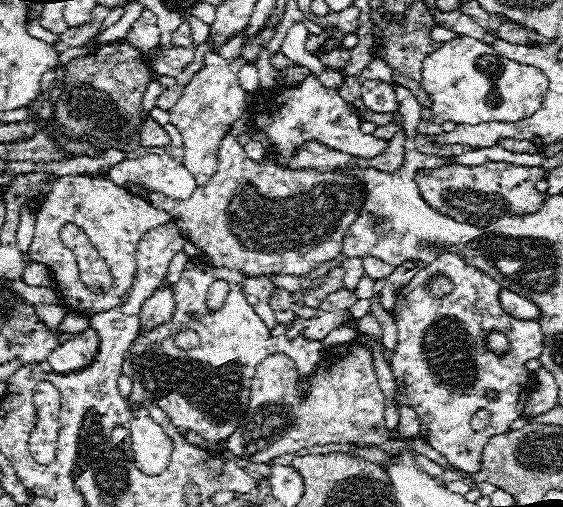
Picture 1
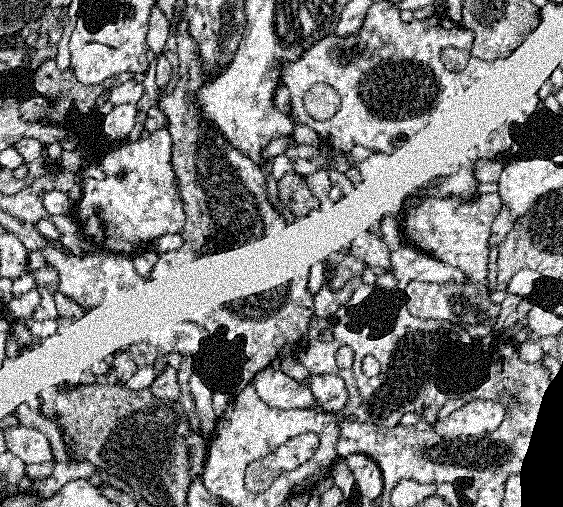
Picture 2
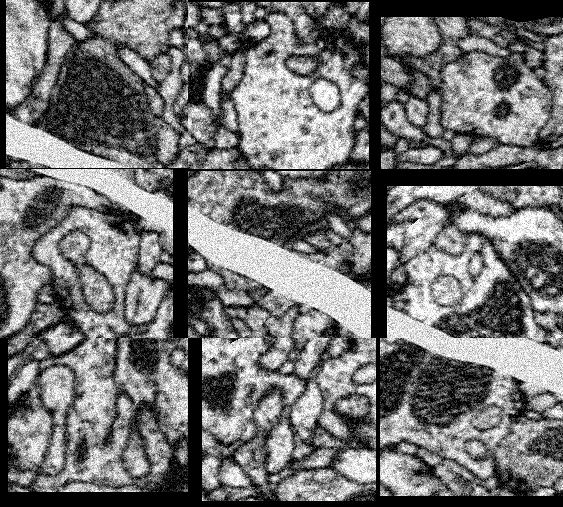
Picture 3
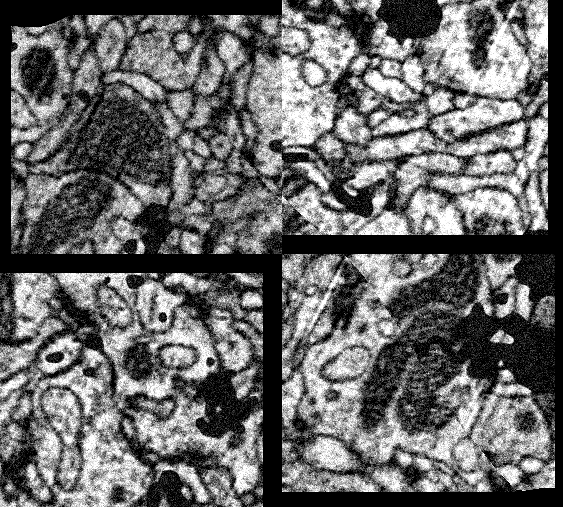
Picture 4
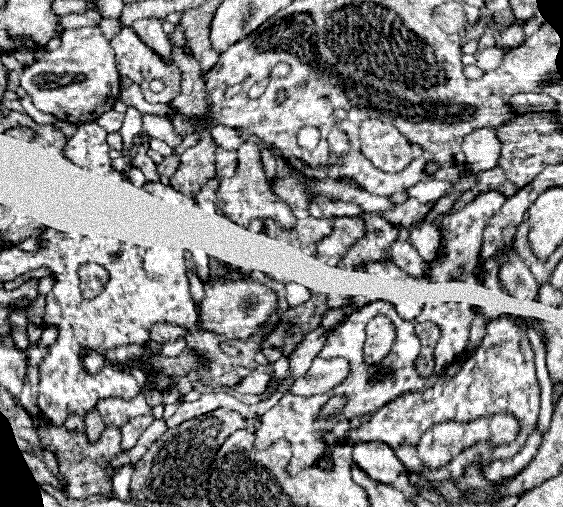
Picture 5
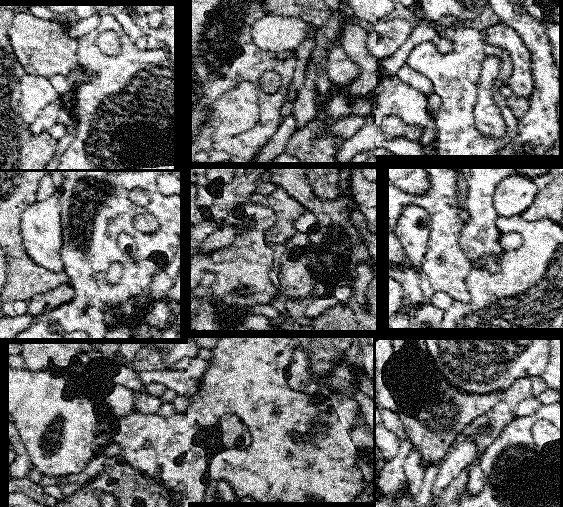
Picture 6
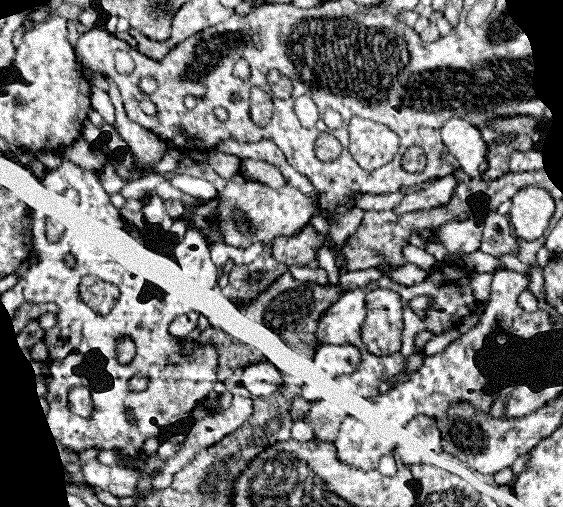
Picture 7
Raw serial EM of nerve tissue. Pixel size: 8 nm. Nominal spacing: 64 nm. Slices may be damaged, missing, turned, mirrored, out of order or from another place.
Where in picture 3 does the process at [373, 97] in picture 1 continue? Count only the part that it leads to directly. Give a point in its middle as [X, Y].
[393, 115]

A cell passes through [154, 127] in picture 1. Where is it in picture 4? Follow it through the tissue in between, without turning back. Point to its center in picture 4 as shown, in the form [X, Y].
[182, 182]

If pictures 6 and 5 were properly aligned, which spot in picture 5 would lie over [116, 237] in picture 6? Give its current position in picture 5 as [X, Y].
[261, 78]

